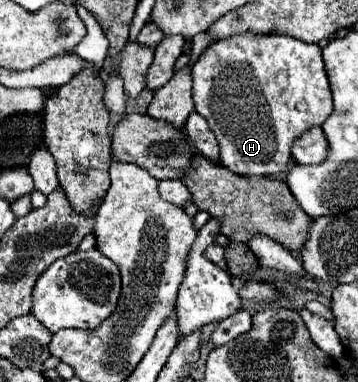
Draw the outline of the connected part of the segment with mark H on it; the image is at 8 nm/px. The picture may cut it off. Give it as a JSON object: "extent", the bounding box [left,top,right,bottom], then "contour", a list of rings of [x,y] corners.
{"extent":[192,33,332,175],"contour":[[[252,33],[218,39],[192,67],[192,97],[196,111],[208,121],[220,145],[220,161],[236,175],[278,175],[290,165],[292,143],[308,129],[320,127],[332,113],[332,95],[322,63],[322,49],[316,43],[304,43],[290,35]]]}

